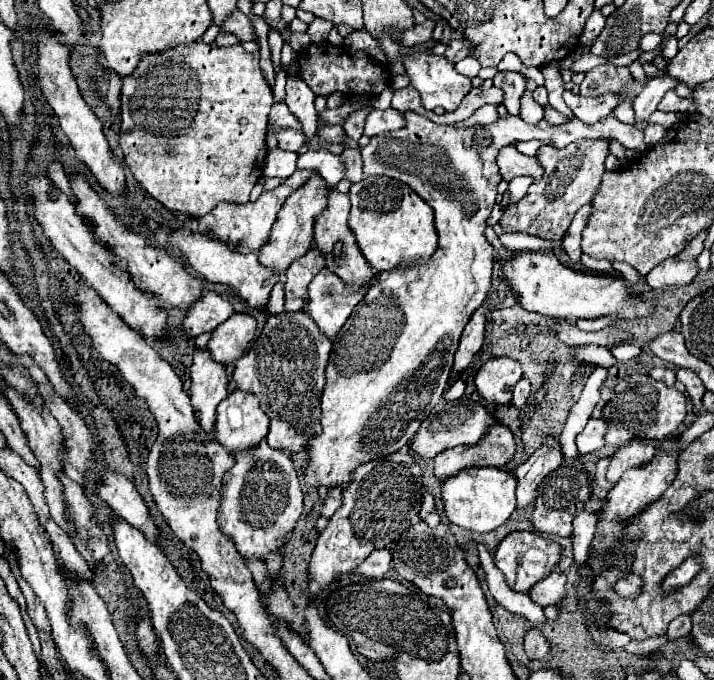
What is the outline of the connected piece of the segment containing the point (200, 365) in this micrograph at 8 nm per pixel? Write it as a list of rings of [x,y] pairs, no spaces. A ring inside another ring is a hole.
[[[206,349],[194,351],[194,365],[190,367],[190,403],[194,407],[194,413],[198,417],[198,423],[202,429],[210,435],[210,439],[216,441],[214,435],[214,423],[216,423],[216,407],[222,399],[228,397],[228,379],[226,379],[226,367],[218,365]]]

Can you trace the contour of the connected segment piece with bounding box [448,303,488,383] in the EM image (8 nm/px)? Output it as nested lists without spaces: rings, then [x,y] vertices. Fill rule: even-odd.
[[[484,303],[468,321],[468,325],[462,331],[458,351],[454,355],[454,365],[450,371],[450,383],[458,381],[458,377],[466,371],[466,367],[472,363],[474,355],[480,351],[484,341],[484,327],[486,327],[486,315],[488,315],[488,303]]]

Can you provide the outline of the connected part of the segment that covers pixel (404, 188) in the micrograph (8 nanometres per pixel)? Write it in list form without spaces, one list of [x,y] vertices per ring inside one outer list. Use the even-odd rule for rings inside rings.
[[[364,177],[350,187],[350,203],[352,211],[348,217],[348,227],[352,229],[358,249],[362,249],[360,253],[370,267],[388,271],[398,267],[402,261],[424,261],[438,247],[434,217],[430,217],[432,209],[408,185],[402,185],[390,177]]]

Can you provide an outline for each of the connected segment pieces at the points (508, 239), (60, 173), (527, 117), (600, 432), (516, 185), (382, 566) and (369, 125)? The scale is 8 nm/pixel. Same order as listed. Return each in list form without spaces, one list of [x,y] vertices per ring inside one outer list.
[[[502,233],[500,235],[500,243],[506,251],[530,251],[530,249],[536,249],[536,251],[544,251],[544,249],[552,249],[554,243],[550,241],[542,241],[542,239],[536,239],[536,237],[530,237],[530,235],[522,235],[522,233]]]
[[[52,161],[49,164],[49,177],[54,182],[54,184],[70,197],[70,199],[76,203],[76,198],[74,197],[72,190],[70,189],[70,182],[64,172],[64,168],[59,161]]]
[[[524,91],[520,97],[520,117],[526,123],[538,123],[544,119],[544,109],[532,99],[530,91]]]
[[[590,419],[586,423],[586,427],[582,429],[582,433],[578,433],[578,437],[576,437],[578,453],[586,455],[596,449],[602,449],[604,447],[604,431],[606,431],[606,423],[602,419]]]
[[[530,176],[516,177],[512,181],[510,181],[510,204],[516,203],[516,201],[519,201],[522,197],[524,197],[531,184],[533,184],[533,178]]]
[[[378,549],[374,553],[370,553],[370,557],[366,557],[366,561],[358,567],[360,575],[366,575],[370,579],[382,579],[384,573],[390,569],[390,551],[388,549]]]
[[[374,109],[368,117],[366,117],[366,125],[364,125],[364,135],[368,137],[374,137],[374,135],[380,135],[380,133],[386,133],[386,131],[396,131],[396,129],[402,129],[406,125],[404,121],[404,115],[398,113],[396,109],[386,109],[386,111],[380,111],[380,109]]]

